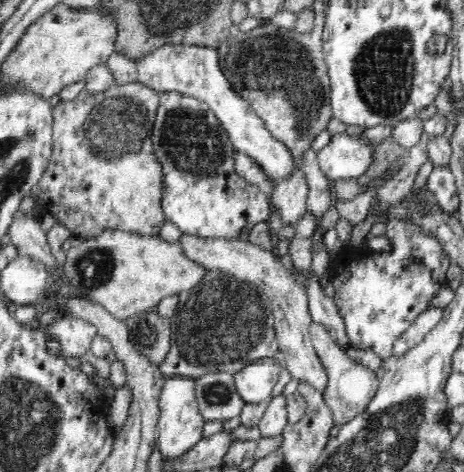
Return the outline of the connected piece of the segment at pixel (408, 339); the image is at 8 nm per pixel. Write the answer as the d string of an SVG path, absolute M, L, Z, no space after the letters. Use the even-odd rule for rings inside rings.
M430 307L426 311L423 311L413 325L408 327L407 331L404 331L393 347L393 355L401 356L409 349L412 349L416 344L421 343L422 339L440 323L444 310L439 307Z

